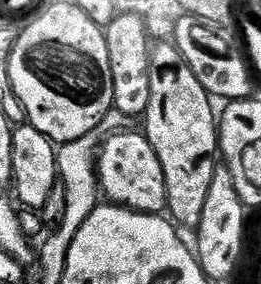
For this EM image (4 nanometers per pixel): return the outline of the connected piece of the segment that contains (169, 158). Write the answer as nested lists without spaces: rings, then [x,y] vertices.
[[[158,41],[151,52],[151,101],[143,116],[143,133],[163,164],[168,217],[181,228],[195,228],[203,220],[207,192],[219,168],[219,114],[213,105],[214,99],[199,84],[177,45]]]

